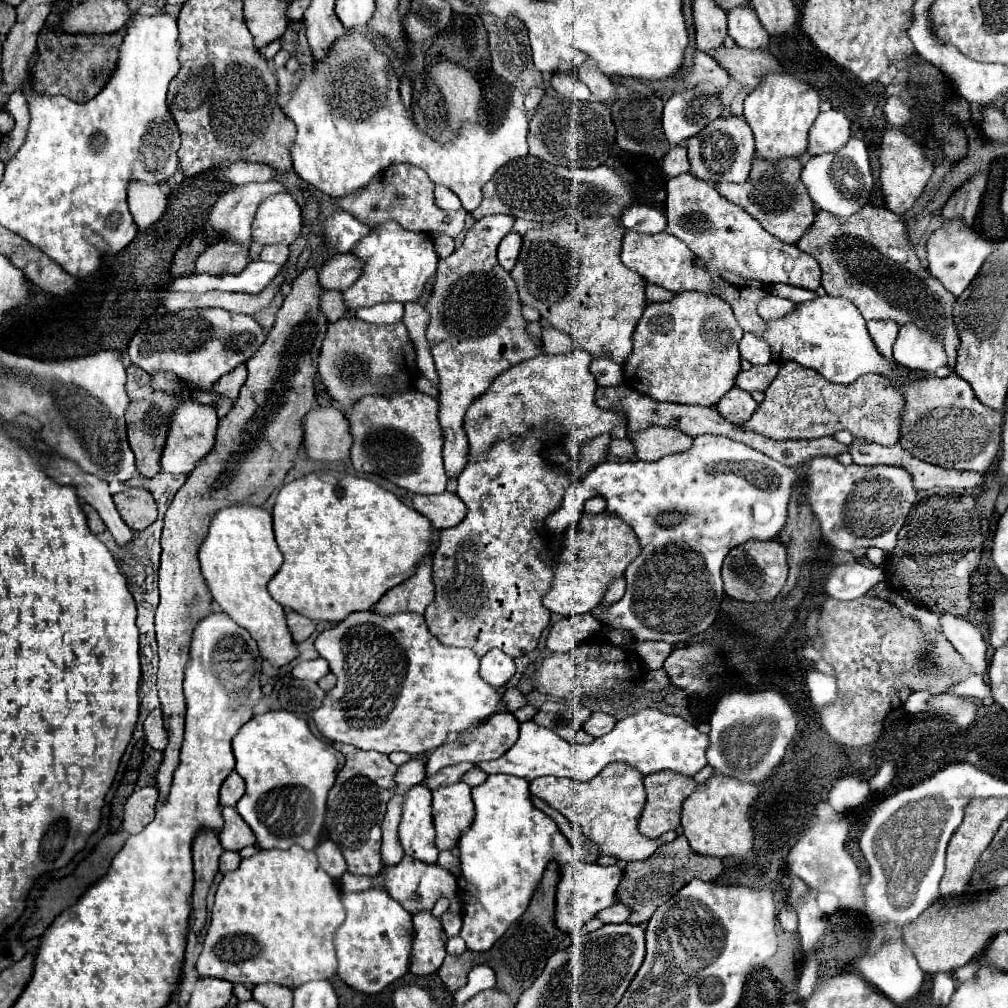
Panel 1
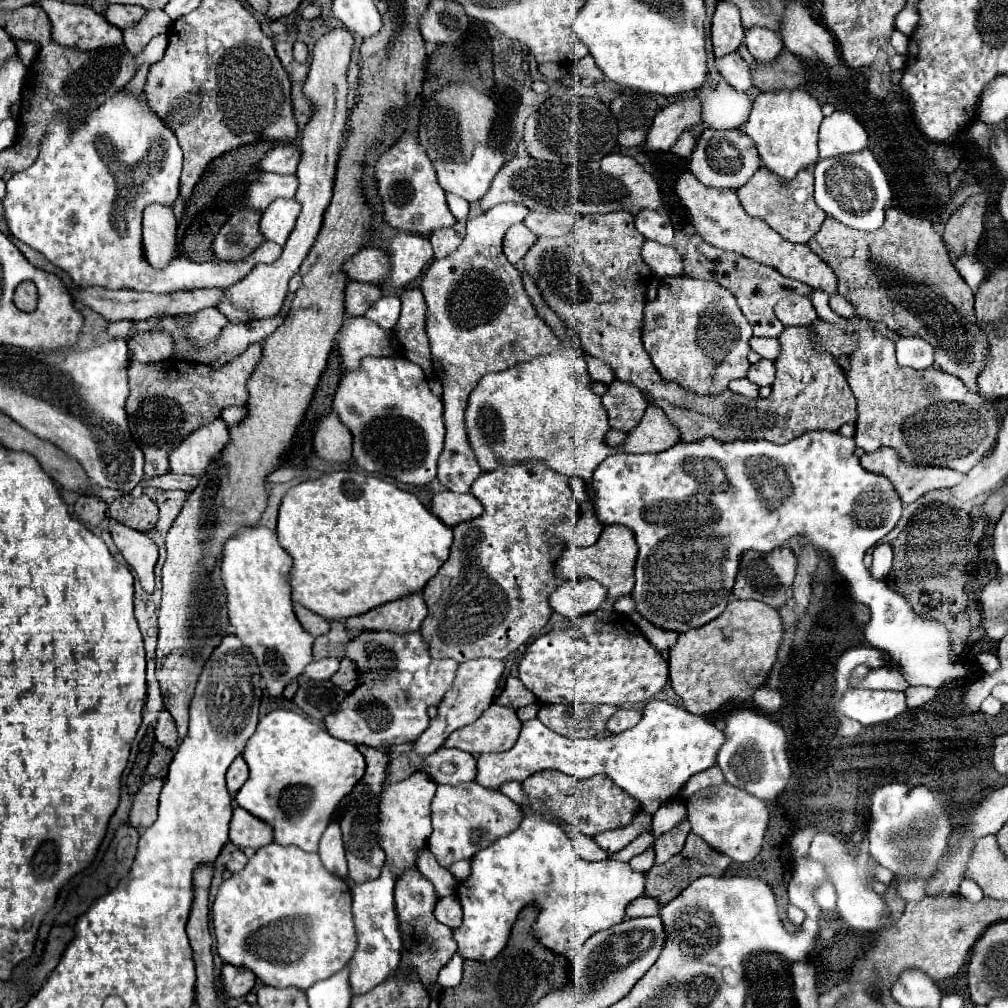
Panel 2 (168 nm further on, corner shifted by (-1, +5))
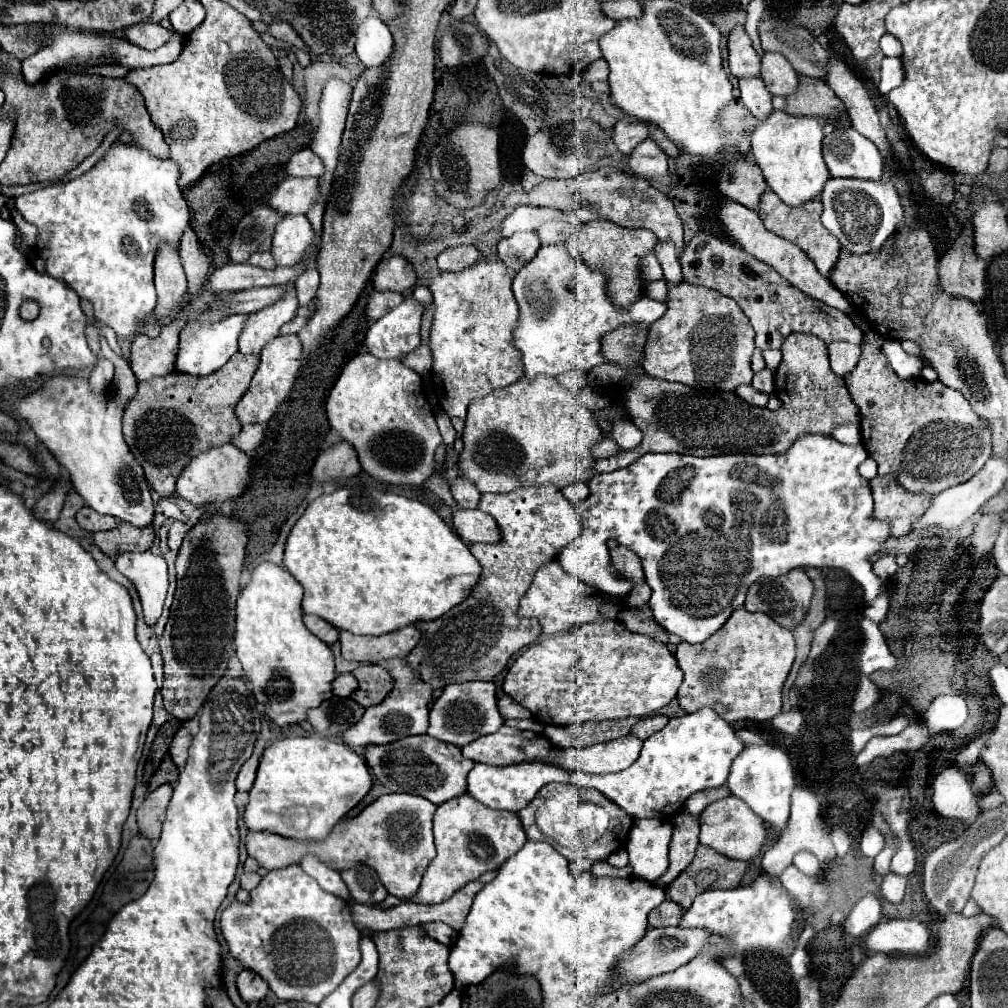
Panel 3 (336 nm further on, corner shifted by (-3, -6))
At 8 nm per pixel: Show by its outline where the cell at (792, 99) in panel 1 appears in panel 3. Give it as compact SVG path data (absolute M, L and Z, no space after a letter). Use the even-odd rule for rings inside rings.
M774 111L760 121L752 133L752 155L764 173L768 187L786 203L802 205L804 201L818 199L822 185L830 177L822 159L822 125L816 117L790 115L786 111Z

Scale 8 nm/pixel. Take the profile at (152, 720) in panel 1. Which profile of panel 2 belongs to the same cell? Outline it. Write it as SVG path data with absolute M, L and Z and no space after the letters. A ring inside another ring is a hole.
M166 710L160 712L158 716L158 724L156 724L156 740L160 744L164 744L166 748L174 750L178 748L178 732L176 732L176 724L172 714L168 714Z

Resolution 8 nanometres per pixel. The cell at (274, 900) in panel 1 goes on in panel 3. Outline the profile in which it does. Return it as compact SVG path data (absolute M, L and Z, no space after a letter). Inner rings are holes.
M300 865L268 871L258 887L250 891L246 903L232 901L230 907L222 911L220 929L228 943L230 957L264 977L282 1001L298 999L318 1005L360 961L360 931L352 921L350 905L324 891Z

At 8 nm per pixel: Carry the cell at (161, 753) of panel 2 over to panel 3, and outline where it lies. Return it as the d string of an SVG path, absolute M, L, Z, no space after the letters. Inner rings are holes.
M166 755L166 757L162 759L158 771L156 771L154 777L150 779L150 783L148 783L148 791L154 791L154 789L158 789L158 787L164 785L164 783L174 785L176 779L178 779L178 767L176 767L174 761L170 759L170 755Z

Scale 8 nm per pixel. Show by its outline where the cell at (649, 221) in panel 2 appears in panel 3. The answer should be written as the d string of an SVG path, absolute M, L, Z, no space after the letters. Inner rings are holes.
M658 241L654 247L654 253L664 269L664 279L670 283L680 283L682 273L680 273L680 251L672 241Z

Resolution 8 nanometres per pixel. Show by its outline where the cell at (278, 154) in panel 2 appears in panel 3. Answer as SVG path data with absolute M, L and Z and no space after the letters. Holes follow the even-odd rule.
M300 149L288 159L286 173L290 177L318 177L318 173L322 173L322 161L318 161L310 149Z

